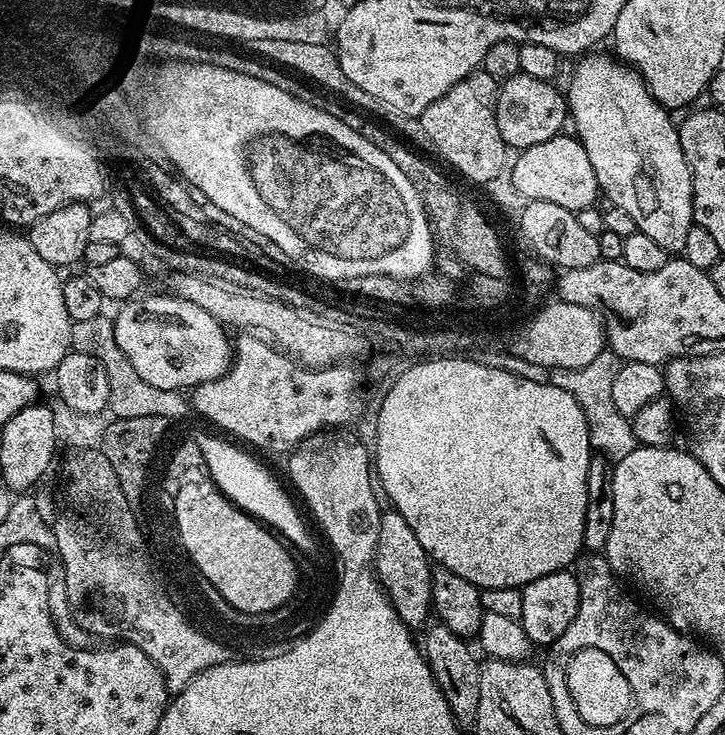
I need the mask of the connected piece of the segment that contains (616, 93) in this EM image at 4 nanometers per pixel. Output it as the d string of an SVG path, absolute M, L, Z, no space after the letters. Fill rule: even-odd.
M600 50L593 51L591 54L584 54L575 61L576 69L572 72L572 81L566 87L566 99L568 102L568 114L570 117L571 127L574 129L574 135L580 141L581 146L586 150L586 154L590 158L590 166L594 166L594 174L598 178L598 186L601 193L606 197L608 195L608 204L613 208L621 208L626 210L626 214L630 214L630 218L634 218L636 223L636 231L642 234L650 234L650 238L654 238L654 242L658 242L658 246L662 246L669 254L683 253L686 246L686 234L690 234L693 226L692 218L692 175L690 174L690 166L686 162L686 154L682 154L682 142L680 141L680 129L677 121L671 120L669 109L663 108L661 104L652 96L651 90L644 84L644 80L640 77L640 73L629 68L627 64L621 62L615 55L603 56Z

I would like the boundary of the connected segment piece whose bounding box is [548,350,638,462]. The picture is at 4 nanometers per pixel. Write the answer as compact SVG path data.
M606 350L589 365L580 368L554 368L548 382L558 389L566 390L581 406L586 418L592 448L612 461L621 460L638 447L631 419L622 414L614 404L614 381L624 361L620 356Z

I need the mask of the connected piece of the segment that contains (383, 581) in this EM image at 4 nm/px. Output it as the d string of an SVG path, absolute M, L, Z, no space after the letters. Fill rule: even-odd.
M384 510L380 513L374 567L376 577L380 579L380 585L384 588L384 593L388 595L388 600L402 618L404 625L410 630L423 629L434 612L432 606L434 564L428 559L426 550L422 550L422 542L418 542L417 536L411 526L407 524L406 518L402 518L402 514L398 514L394 510Z

